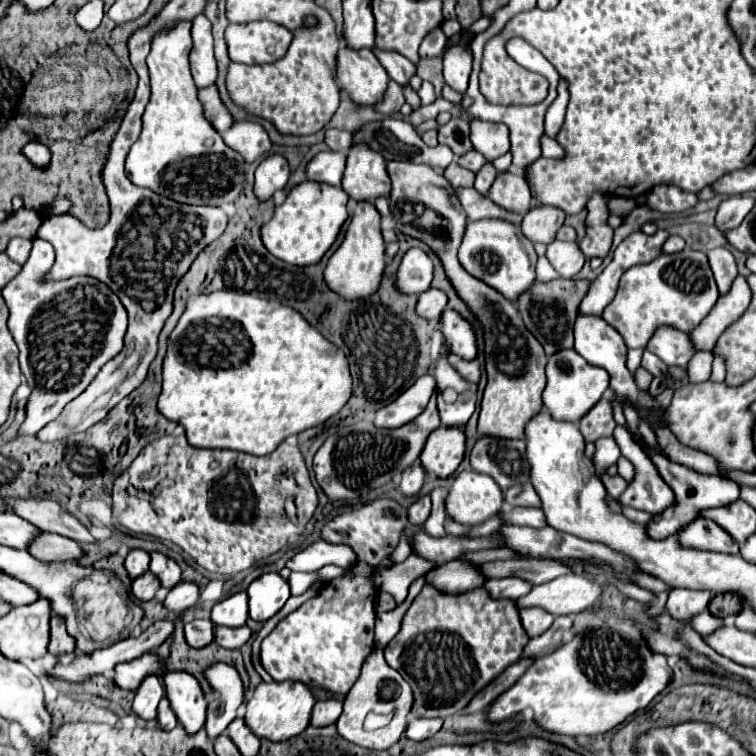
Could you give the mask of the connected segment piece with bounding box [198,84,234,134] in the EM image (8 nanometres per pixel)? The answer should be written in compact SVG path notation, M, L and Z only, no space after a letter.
M212 84L208 88L202 88L198 90L198 98L204 106L204 116L210 120L210 124L222 134L226 128L232 126L232 114L228 112L228 108L224 106L224 102L220 100L220 94L218 94L218 86Z

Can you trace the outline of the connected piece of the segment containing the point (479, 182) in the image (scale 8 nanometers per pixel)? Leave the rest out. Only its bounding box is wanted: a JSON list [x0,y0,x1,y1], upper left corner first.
[474,162,496,194]

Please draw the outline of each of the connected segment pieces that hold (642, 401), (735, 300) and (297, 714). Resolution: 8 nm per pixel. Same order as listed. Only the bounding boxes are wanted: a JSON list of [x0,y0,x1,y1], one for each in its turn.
[[574,316,658,408],[690,274,752,350],[244,680,318,742]]

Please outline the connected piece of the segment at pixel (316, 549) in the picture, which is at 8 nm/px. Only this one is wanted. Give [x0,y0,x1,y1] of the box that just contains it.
[286,540,356,572]

